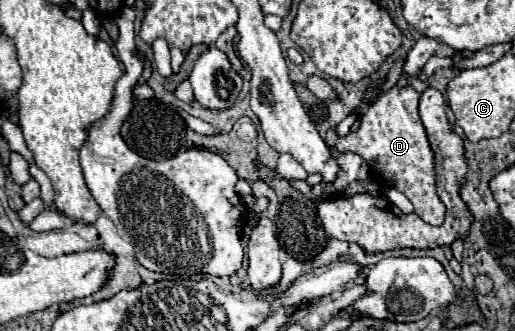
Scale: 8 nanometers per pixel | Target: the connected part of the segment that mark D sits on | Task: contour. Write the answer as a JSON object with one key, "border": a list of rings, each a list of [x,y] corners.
{"border":[[[395,85],[367,107],[355,131],[349,131],[341,137],[333,127],[327,131],[325,141],[339,153],[357,153],[359,157],[363,157],[371,169],[371,175],[377,181],[383,181],[387,187],[399,189],[415,205],[415,213],[425,223],[443,225],[447,209],[435,189],[435,155],[429,147],[429,139],[417,113],[417,105],[419,93],[411,85]]]}

